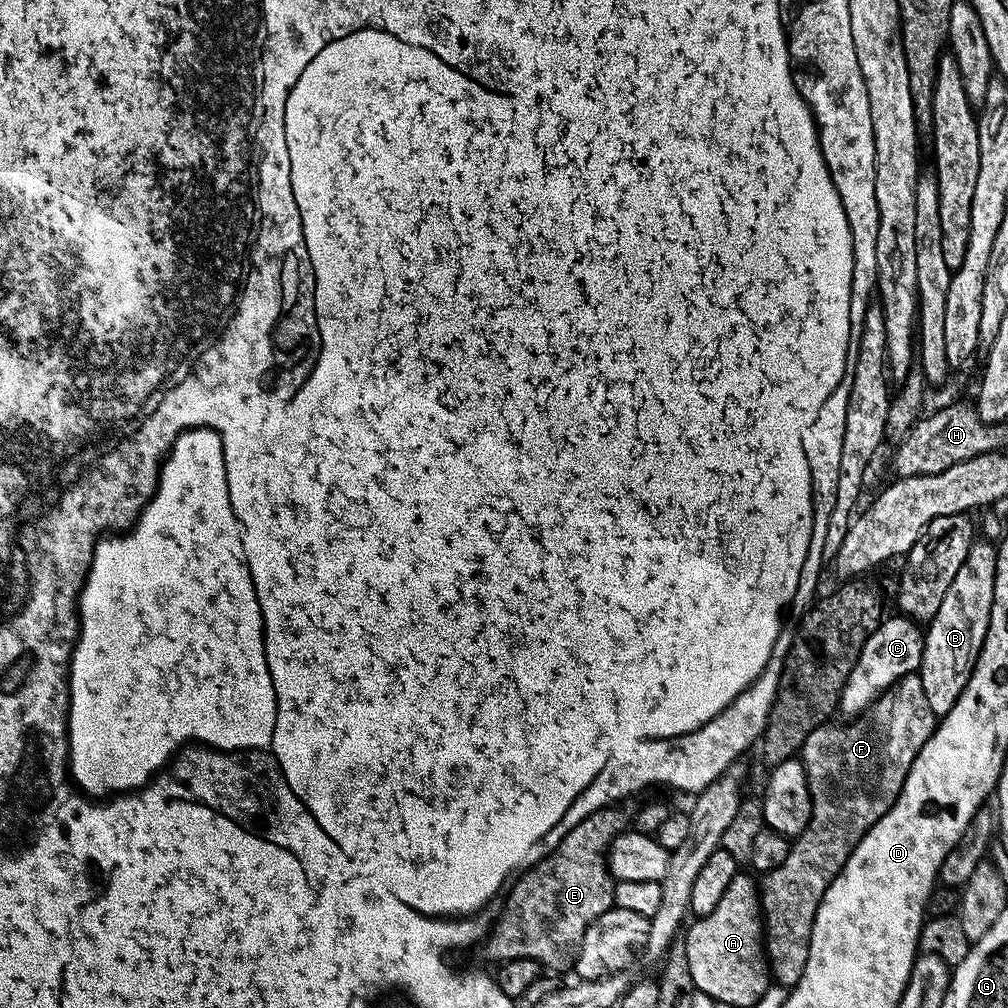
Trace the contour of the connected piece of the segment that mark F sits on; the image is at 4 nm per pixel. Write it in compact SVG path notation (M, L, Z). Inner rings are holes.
M906 675L886 689L863 715L839 728L836 722L815 728L800 747L798 759L804 764L806 778L812 795L812 817L801 836L791 841L786 862L778 870L763 877L759 889L762 905L763 931L766 933L767 971L779 987L791 990L806 974L806 958L810 958L810 938L818 906L830 886L830 882L840 873L846 858L858 846L858 842L874 826L874 822L887 814L894 806L914 758L926 746L938 723L938 718L926 702L926 690L922 690L919 675Z

